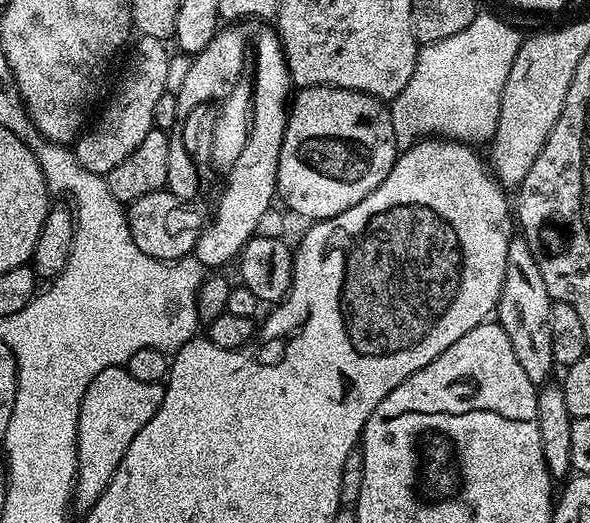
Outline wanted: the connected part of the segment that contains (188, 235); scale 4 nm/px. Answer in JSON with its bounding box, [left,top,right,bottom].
[126,190,205,262]

